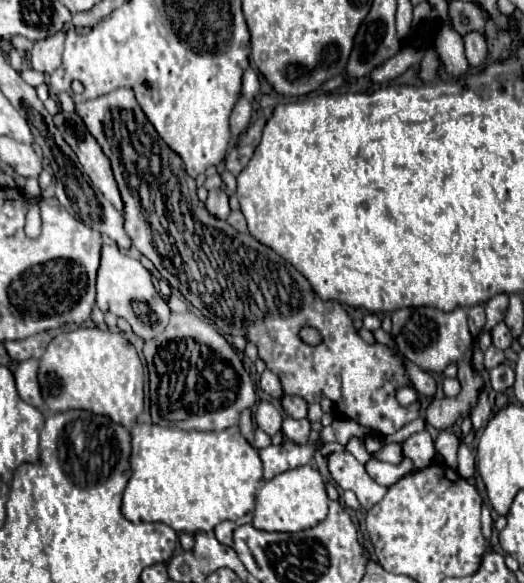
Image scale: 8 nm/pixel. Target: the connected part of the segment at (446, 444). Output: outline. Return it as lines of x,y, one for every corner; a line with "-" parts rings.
442,430
434,442
436,442
436,454
440,454
448,466
456,466
460,438
450,430

